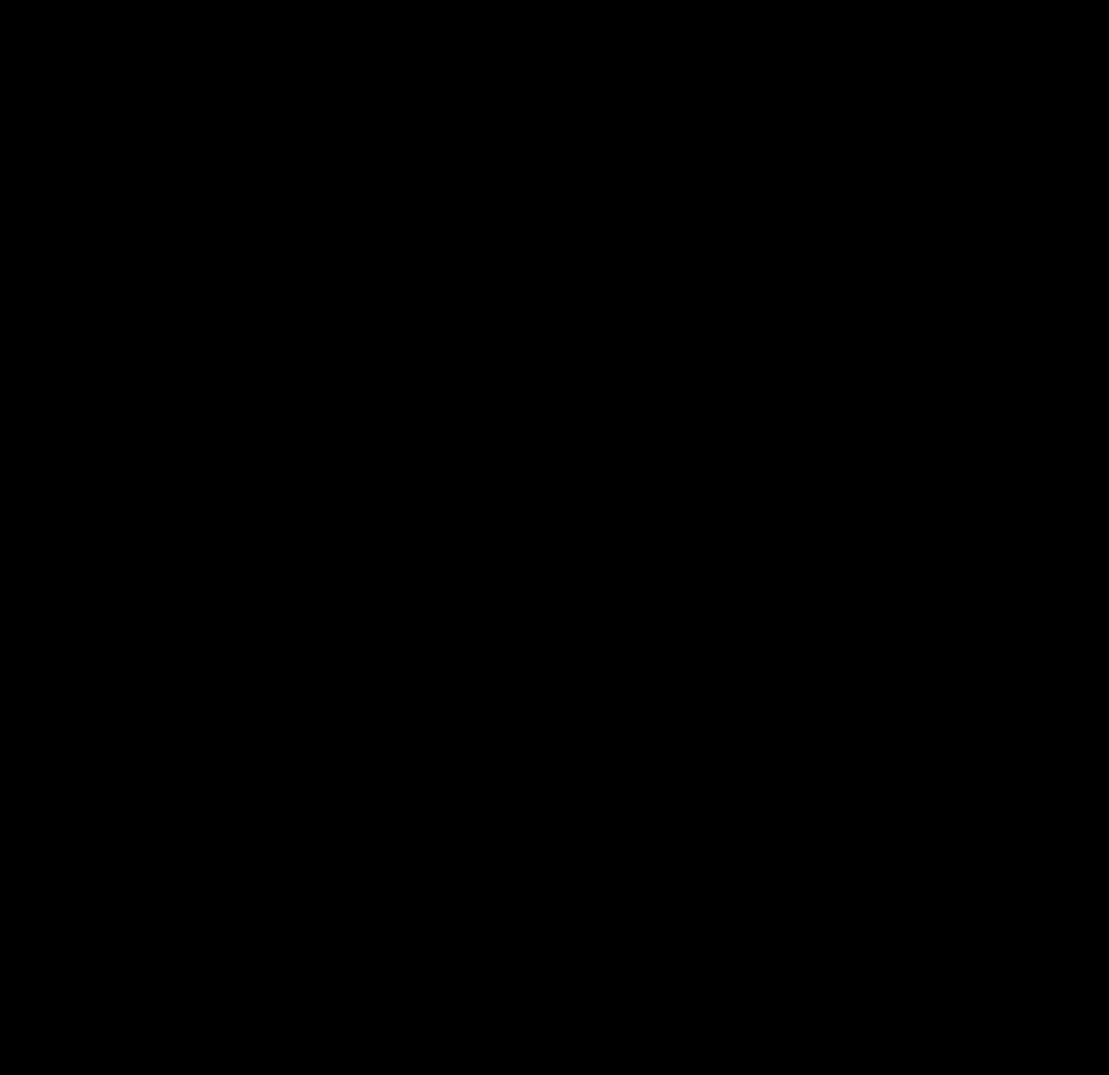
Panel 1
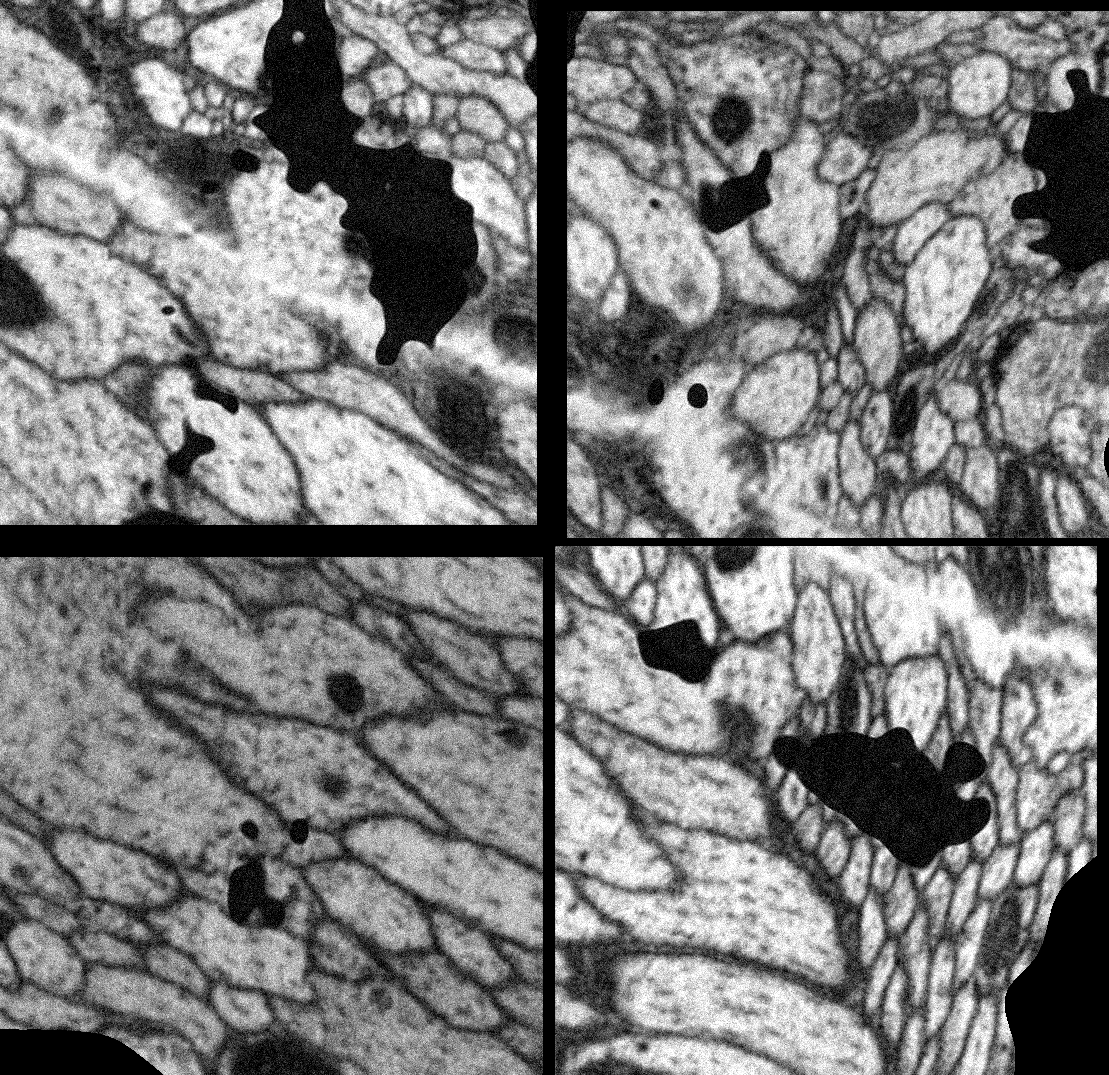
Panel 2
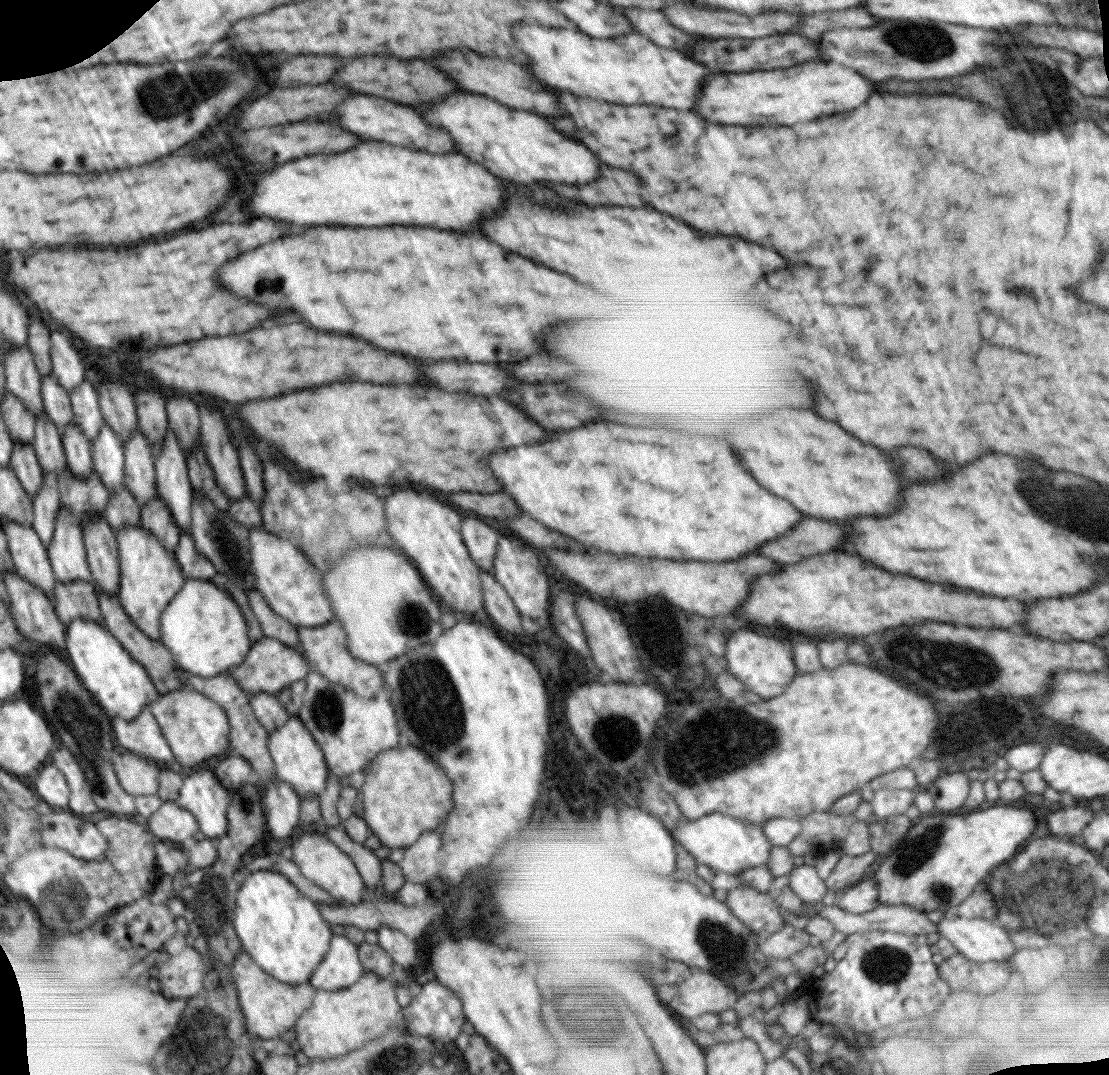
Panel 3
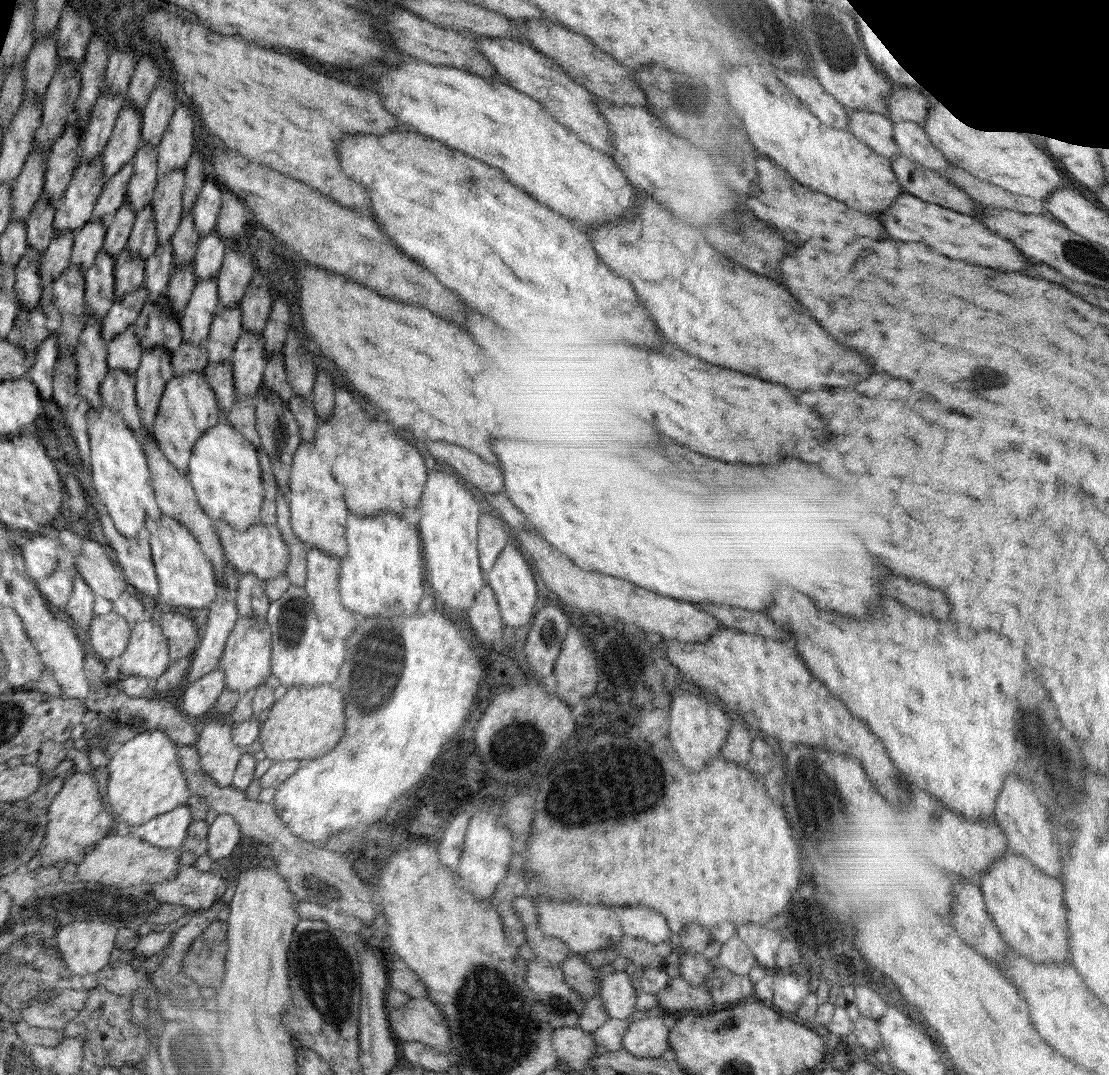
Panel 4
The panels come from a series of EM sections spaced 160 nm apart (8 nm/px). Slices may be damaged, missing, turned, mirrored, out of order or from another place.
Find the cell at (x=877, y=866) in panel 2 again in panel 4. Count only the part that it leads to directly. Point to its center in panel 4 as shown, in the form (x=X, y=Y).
(x=211, y=254)

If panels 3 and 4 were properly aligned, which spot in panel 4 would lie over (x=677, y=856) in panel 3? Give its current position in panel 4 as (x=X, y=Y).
(x=509, y=881)

